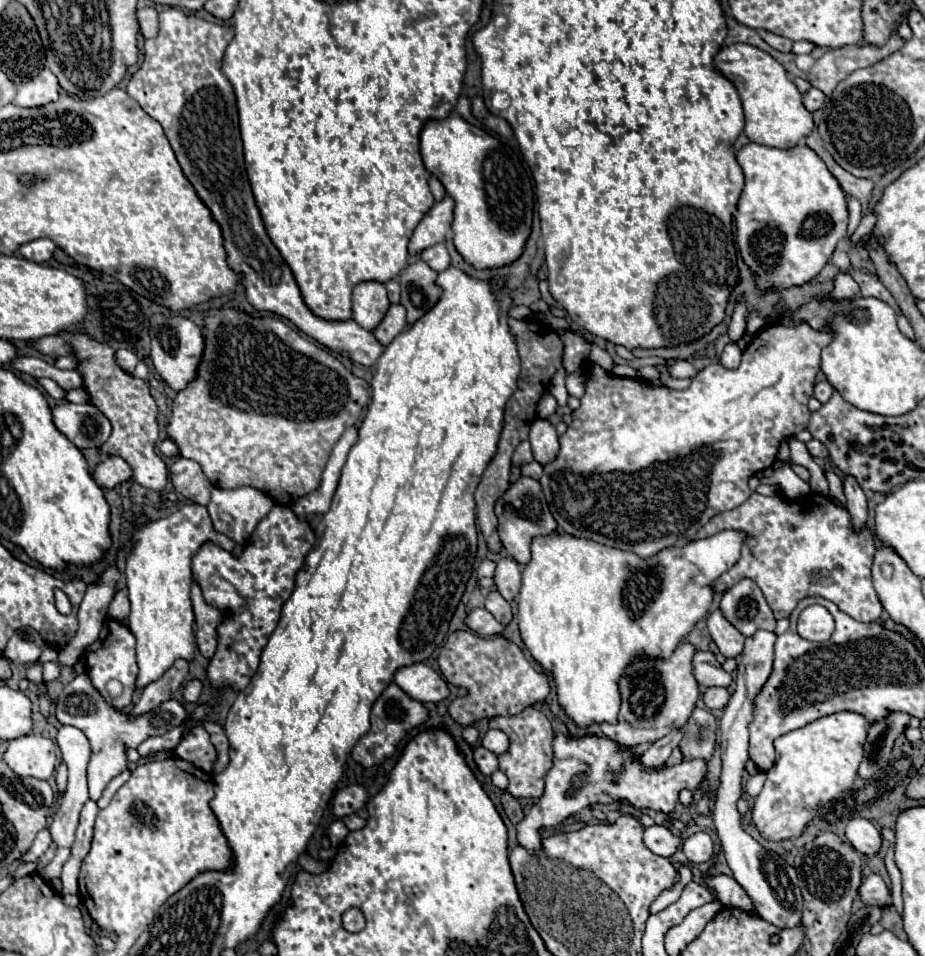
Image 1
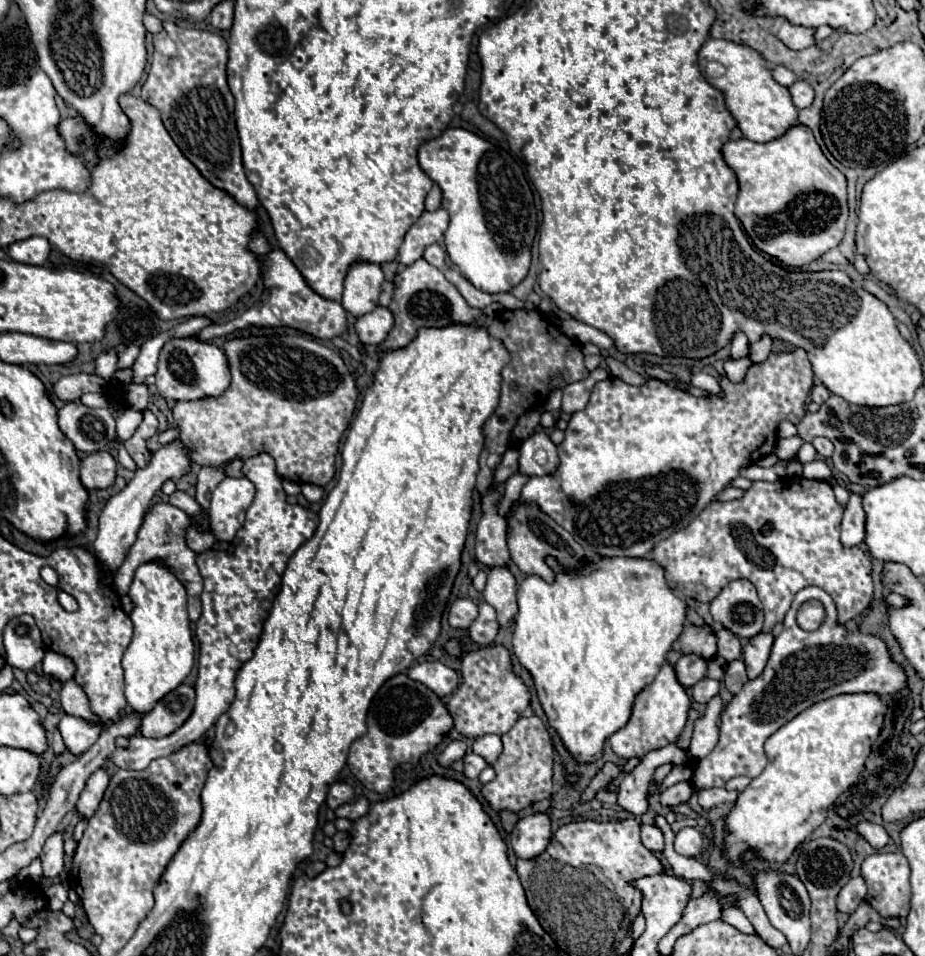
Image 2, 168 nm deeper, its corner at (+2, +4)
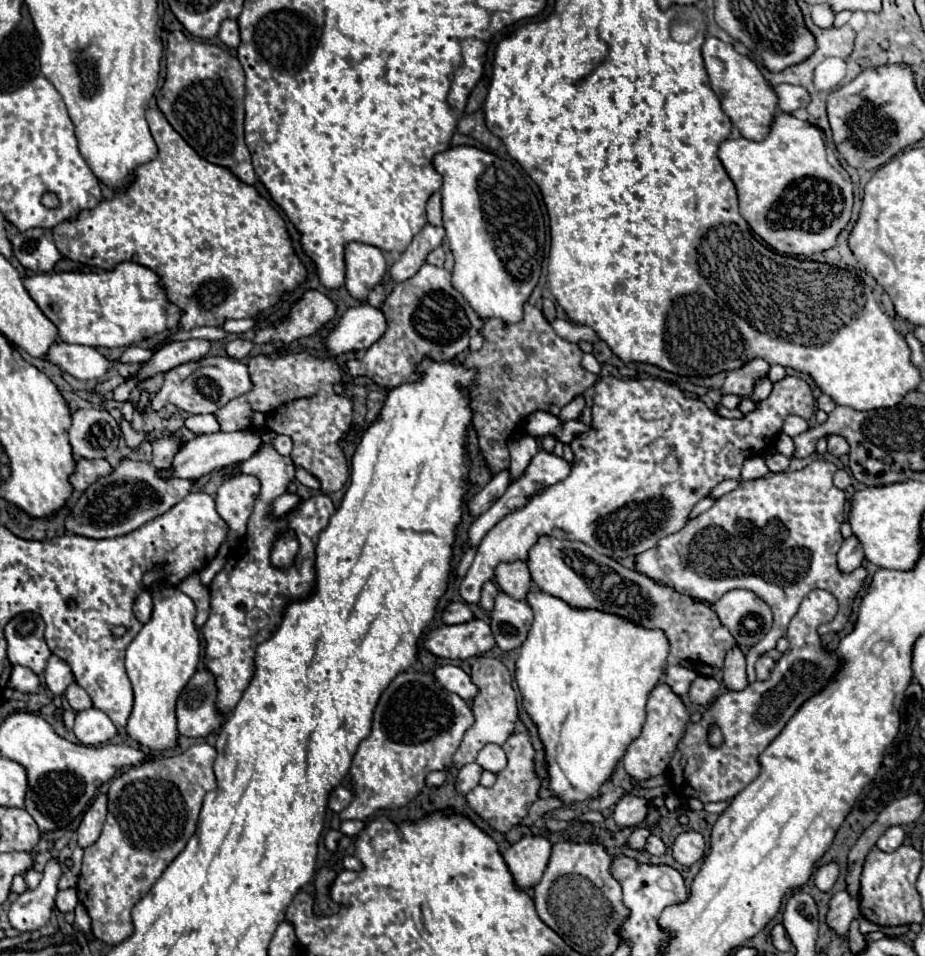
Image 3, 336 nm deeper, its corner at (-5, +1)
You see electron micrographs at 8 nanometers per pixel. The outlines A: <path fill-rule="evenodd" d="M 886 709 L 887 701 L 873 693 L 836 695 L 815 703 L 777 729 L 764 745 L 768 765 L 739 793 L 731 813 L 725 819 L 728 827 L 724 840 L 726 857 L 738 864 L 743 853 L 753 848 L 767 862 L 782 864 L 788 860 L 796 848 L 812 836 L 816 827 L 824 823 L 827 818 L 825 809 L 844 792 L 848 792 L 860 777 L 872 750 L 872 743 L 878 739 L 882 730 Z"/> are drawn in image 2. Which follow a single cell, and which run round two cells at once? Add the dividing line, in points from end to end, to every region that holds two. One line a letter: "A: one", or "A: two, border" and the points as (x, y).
A: one

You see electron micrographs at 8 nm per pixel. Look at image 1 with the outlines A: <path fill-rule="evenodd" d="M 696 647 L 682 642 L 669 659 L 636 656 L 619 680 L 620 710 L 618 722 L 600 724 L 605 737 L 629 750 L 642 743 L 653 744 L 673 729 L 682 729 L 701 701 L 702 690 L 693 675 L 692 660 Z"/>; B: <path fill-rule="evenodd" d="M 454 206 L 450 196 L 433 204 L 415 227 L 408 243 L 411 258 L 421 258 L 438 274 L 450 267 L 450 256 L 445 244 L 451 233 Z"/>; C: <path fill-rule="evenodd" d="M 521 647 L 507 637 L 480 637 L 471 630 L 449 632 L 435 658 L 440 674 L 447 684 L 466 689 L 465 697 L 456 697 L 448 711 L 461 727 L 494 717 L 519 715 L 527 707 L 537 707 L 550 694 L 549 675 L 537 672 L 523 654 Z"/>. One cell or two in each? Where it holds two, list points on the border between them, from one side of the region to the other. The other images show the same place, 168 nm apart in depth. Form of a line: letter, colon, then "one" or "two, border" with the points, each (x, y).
A: one
B: two, border (445, 242), (438, 242), (428, 246), (417, 257)
C: one

